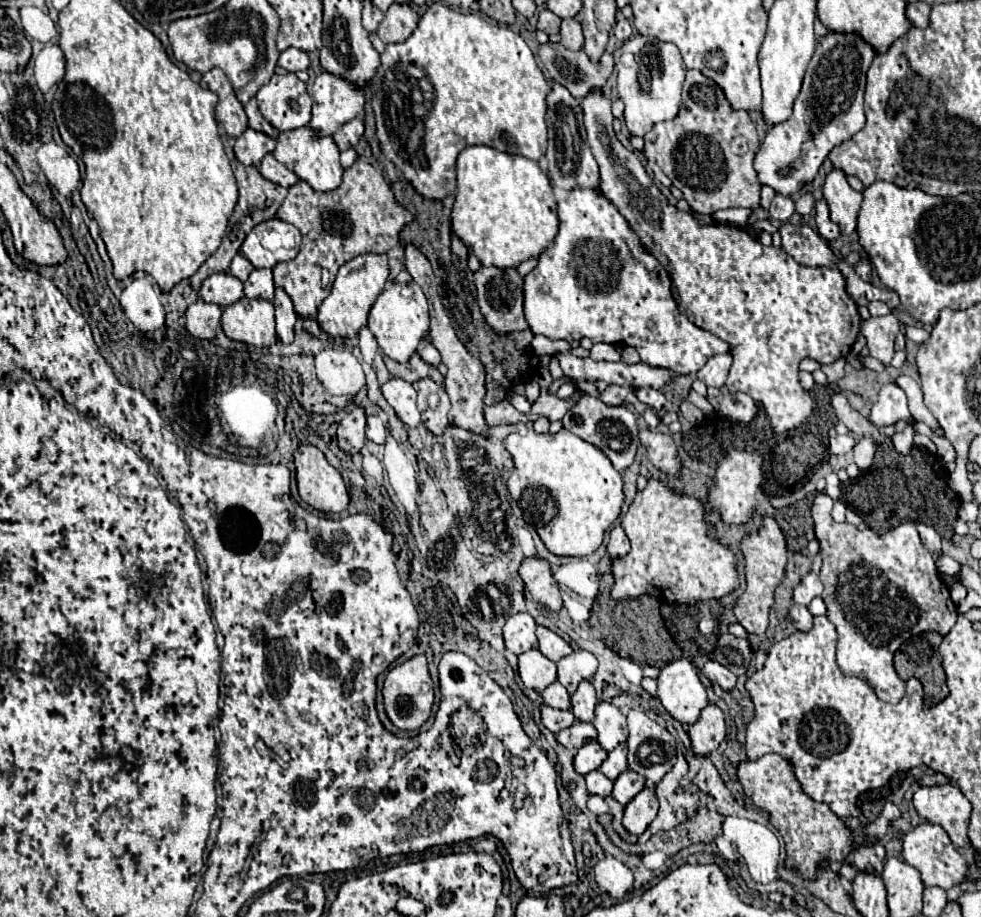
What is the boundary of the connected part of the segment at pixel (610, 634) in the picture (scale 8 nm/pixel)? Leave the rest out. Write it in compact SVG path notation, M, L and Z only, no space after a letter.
M603 574L599 584L599 596L595 598L595 604L591 608L589 624L597 628L605 640L605 644L613 650L617 650L621 656L631 658L637 664L651 664L651 666L663 666L665 662L681 658L681 650L673 646L673 638L669 638L669 632L665 626L661 626L661 614L657 602L649 602L649 596L639 598L625 598L625 600L613 600L611 588L613 588L613 576Z

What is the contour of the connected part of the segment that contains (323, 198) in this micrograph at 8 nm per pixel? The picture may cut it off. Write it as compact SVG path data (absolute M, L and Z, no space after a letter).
M357 158L355 164L343 172L341 186L331 192L317 192L303 180L293 184L277 210L277 218L297 226L303 234L303 242L293 260L279 262L273 268L275 286L281 286L291 296L299 316L315 318L319 304L331 292L337 268L359 254L391 250L399 244L399 232L413 220L413 214L395 202L381 172L363 158Z

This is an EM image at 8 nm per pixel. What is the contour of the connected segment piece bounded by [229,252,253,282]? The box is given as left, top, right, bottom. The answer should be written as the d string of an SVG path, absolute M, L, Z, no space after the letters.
M239 252L239 254L233 258L233 262L231 262L231 270L229 270L229 272L245 282L245 278L251 274L251 270L253 270L253 264Z

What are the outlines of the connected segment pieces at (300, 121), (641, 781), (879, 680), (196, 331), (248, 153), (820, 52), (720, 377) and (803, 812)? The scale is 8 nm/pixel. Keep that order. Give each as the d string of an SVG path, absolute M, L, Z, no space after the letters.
M291 72L283 74L283 76L275 74L269 84L259 88L257 102L259 102L259 110L261 110L263 118L273 128L277 128L279 132L287 132L287 130L295 130L295 128L307 126L309 120L311 120L311 96L307 94L307 86Z
M625 770L617 780L613 788L613 798L619 800L623 806L631 802L635 794L639 794L645 788L645 776L637 774L635 770Z
M903 522L897 528L877 534L871 528L859 530L851 524L835 524L835 530L821 530L817 528L817 540L823 548L823 566L819 578L823 582L823 602L827 606L827 618L837 628L837 664L845 674L853 674L863 678L875 694L889 704L897 704L905 694L905 682L897 676L893 668L893 654L895 650L909 640L913 634L935 630L941 636L947 636L949 630L957 622L957 608L949 596L949 588L945 586L943 578L939 576L935 562L929 550L919 540L913 522Z
M197 300L193 302L187 312L185 312L185 320L187 320L187 330L195 336L195 338L213 338L219 330L221 330L221 306L205 302L205 300Z
M247 128L235 142L235 158L245 166L257 166L257 162L261 162L265 154L275 150L275 144L275 136Z
M829 32L819 40L791 118L771 126L755 156L755 170L761 184L771 186L777 194L797 194L817 176L827 154L865 126L863 90L873 58L875 48L859 34Z
M717 354L717 356L709 358L709 362L697 372L697 378L701 382L705 382L707 386L721 388L725 384L729 366L731 366L731 354Z
M765 754L757 762L741 762L737 766L739 782L745 794L755 806L769 812L771 824L781 832L785 840L785 864L797 870L803 878L817 874L817 862L821 858L829 862L843 862L851 850L851 830L829 810L829 806L813 802L793 776L791 764L779 754Z

